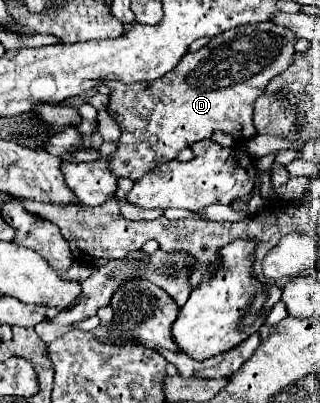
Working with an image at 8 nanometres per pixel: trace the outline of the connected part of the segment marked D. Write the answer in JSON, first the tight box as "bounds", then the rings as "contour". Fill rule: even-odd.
{"bounds":[105,21,299,181],"contour":[[[273,21],[239,25],[219,33],[199,51],[185,53],[175,69],[155,81],[137,81],[131,85],[121,81],[105,81],[105,85],[109,85],[111,89],[107,113],[117,121],[121,129],[117,151],[109,155],[109,171],[117,177],[133,177],[133,181],[137,181],[155,165],[175,159],[181,149],[201,139],[211,139],[211,135],[217,131],[233,135],[241,141],[251,139],[255,133],[251,119],[253,101],[259,97],[259,93],[263,93],[265,85],[275,75],[283,73],[287,65],[293,63],[297,39],[299,37],[291,29],[283,29]]]}

